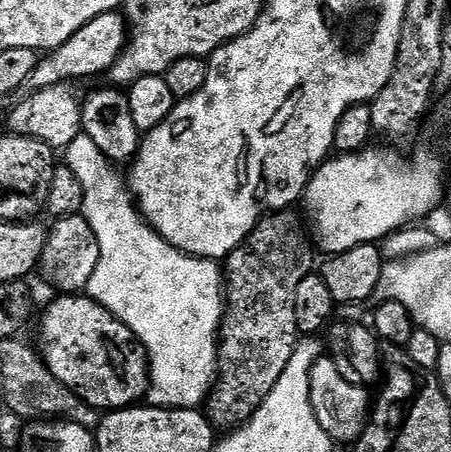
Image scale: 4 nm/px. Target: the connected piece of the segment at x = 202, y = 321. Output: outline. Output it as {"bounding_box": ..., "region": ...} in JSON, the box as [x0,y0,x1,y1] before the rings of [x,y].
{"bounding_box":[64,134,224,409],"region":[[[79,134],[73,140],[73,143],[67,146],[64,156],[66,156],[66,163],[82,191],[82,194],[80,194],[82,203],[80,215],[91,227],[92,235],[99,247],[99,262],[96,263],[96,269],[92,273],[88,286],[88,295],[97,305],[103,305],[115,319],[124,322],[134,332],[134,336],[138,338],[138,342],[145,349],[146,359],[150,367],[149,404],[156,409],[198,409],[205,402],[206,398],[209,397],[210,390],[214,388],[214,382],[218,376],[218,343],[220,340],[220,326],[224,316],[224,277],[220,272],[219,266],[217,269],[214,266],[217,264],[213,260],[191,257],[185,253],[178,252],[159,233],[152,232],[149,224],[142,223],[139,229],[134,229],[134,220],[139,220],[140,213],[134,204],[133,196],[127,189],[123,178],[121,181],[112,169],[114,167],[111,161],[96,147],[96,144],[88,135]]]}

